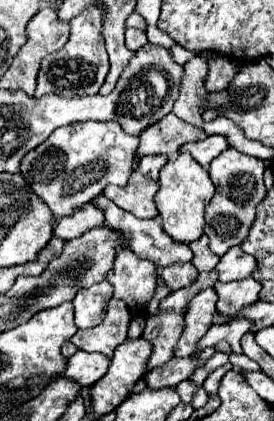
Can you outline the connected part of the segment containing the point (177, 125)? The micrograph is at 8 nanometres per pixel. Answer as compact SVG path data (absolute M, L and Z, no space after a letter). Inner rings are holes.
M168 113L166 117L162 117L162 121L156 121L154 125L150 125L150 129L144 129L138 137L140 137L138 159L142 159L144 155L154 155L154 153L172 157L174 153L180 151L184 143L202 141L206 133L178 119L174 113Z

